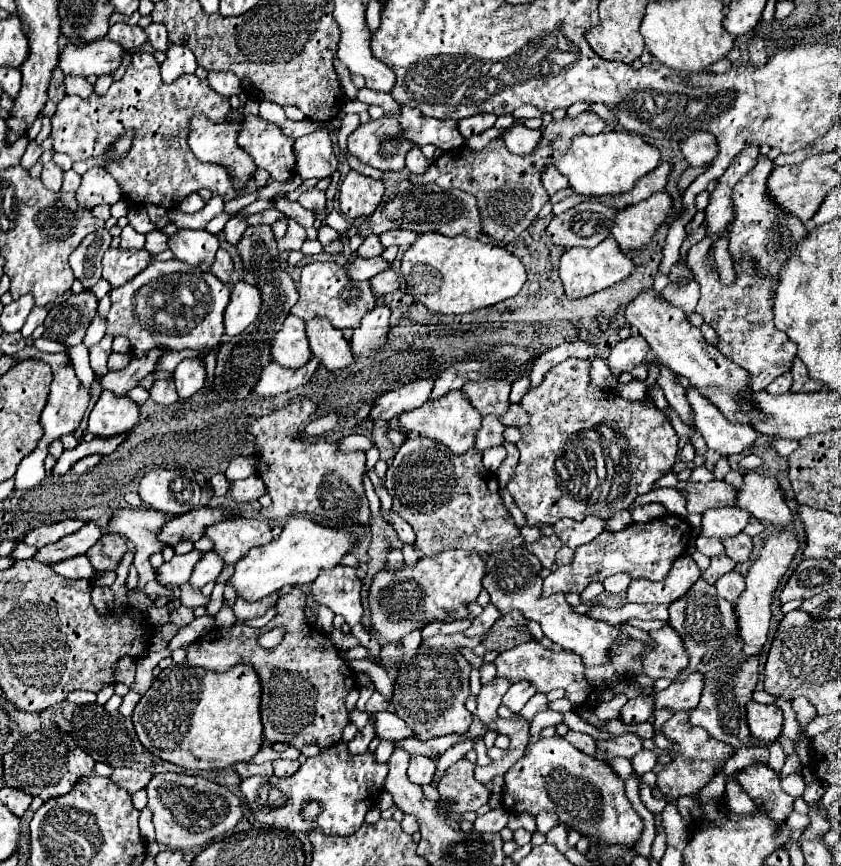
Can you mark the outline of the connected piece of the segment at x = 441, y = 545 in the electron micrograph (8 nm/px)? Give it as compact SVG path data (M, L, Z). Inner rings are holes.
M409 437L399 451L395 453L387 477L385 477L385 487L387 493L393 497L393 511L403 517L415 531L415 547L423 555L437 555L441 551L451 551L451 549L463 549L463 551L475 551L475 553L491 553L491 551L503 551L503 549L513 549L513 547L529 547L533 551L543 567L551 567L555 563L555 553L561 547L561 541L551 535L551 537L541 537L533 545L525 545L525 541L519 535L519 527L513 523L509 517L501 495L497 491L497 475L487 471L481 463L481 453L473 447L463 455L453 455L445 445L427 439L427 437Z

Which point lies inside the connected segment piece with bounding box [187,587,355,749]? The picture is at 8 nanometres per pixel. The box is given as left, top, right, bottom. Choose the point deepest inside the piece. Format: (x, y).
(305, 685)

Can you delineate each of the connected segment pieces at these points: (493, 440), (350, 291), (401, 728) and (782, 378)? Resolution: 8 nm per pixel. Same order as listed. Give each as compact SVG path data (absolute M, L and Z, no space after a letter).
M487 415L483 419L483 425L481 425L481 431L477 433L477 443L475 447L479 451L487 451L491 447L499 447L505 443L503 439L503 431L505 431L505 425L499 421L497 415Z
M309 263L303 267L301 281L297 283L299 301L293 307L293 315L309 321L315 317L325 317L335 329L357 329L365 313L373 311L377 299L367 281L353 281L345 275L343 267L335 263Z
M383 711L383 713L373 713L371 723L375 725L375 733L381 741L391 741L391 739L401 739L413 735L411 729L405 725L403 719L399 719L395 713Z
M785 373L785 375L779 375L765 391L767 393L771 393L771 395L781 395L781 393L787 393L789 391L789 387L791 387L791 379L793 375L791 373Z

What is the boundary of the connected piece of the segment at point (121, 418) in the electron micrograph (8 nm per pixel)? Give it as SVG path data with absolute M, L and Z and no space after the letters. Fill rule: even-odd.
M103 391L95 403L87 431L95 437L109 439L133 431L139 425L139 405L129 397L115 397L109 391Z

